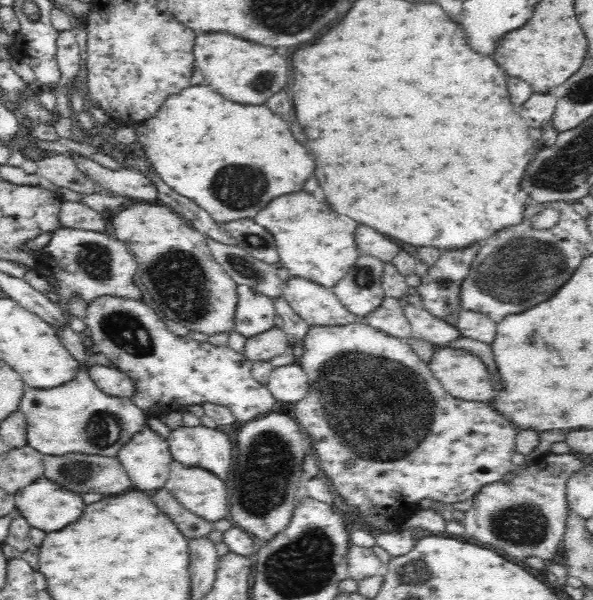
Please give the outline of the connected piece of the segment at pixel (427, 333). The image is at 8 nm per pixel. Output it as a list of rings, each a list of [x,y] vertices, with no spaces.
[[[406,305],[404,316],[408,319],[413,330],[412,335],[436,344],[442,344],[460,337],[457,329],[446,321],[434,318],[421,305]]]

